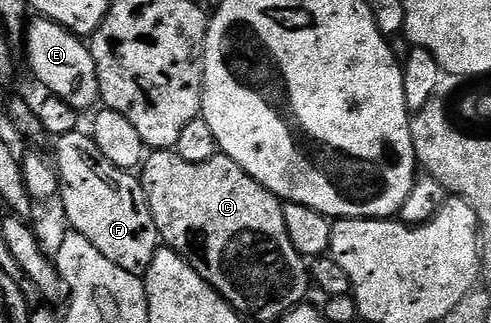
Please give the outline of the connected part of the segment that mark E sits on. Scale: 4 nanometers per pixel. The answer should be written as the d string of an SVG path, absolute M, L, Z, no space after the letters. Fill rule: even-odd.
M35 18L28 23L25 29L25 41L27 40L27 60L31 63L31 72L44 84L50 95L69 102L76 112L86 113L86 108L94 109L100 103L99 83L97 82L97 66L93 62L93 54L90 47L80 37L74 36L68 28L63 28L57 22L46 18Z

